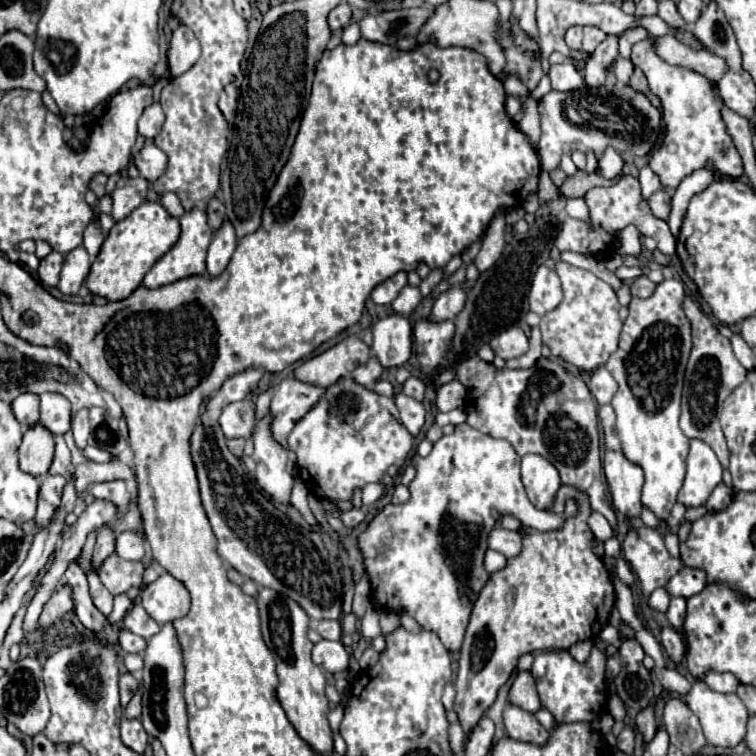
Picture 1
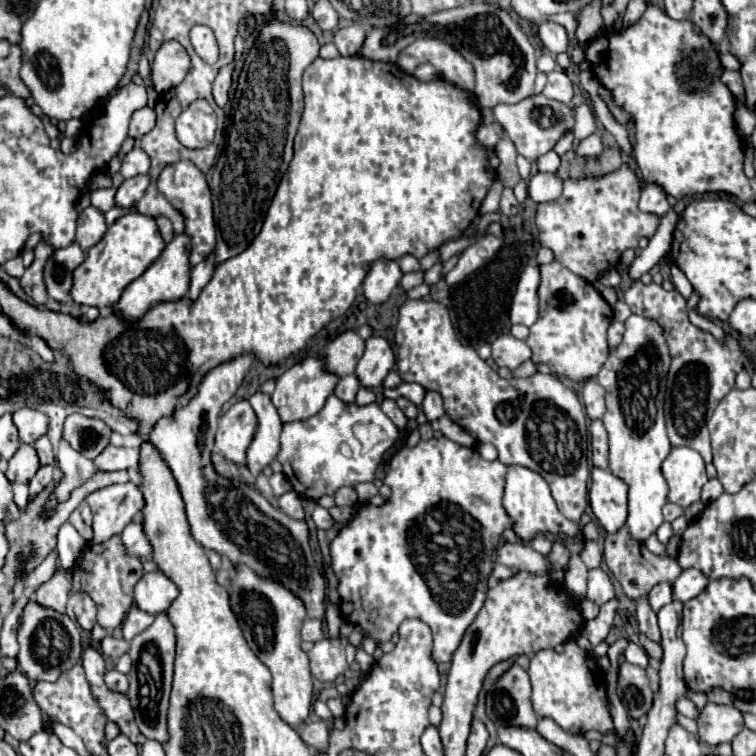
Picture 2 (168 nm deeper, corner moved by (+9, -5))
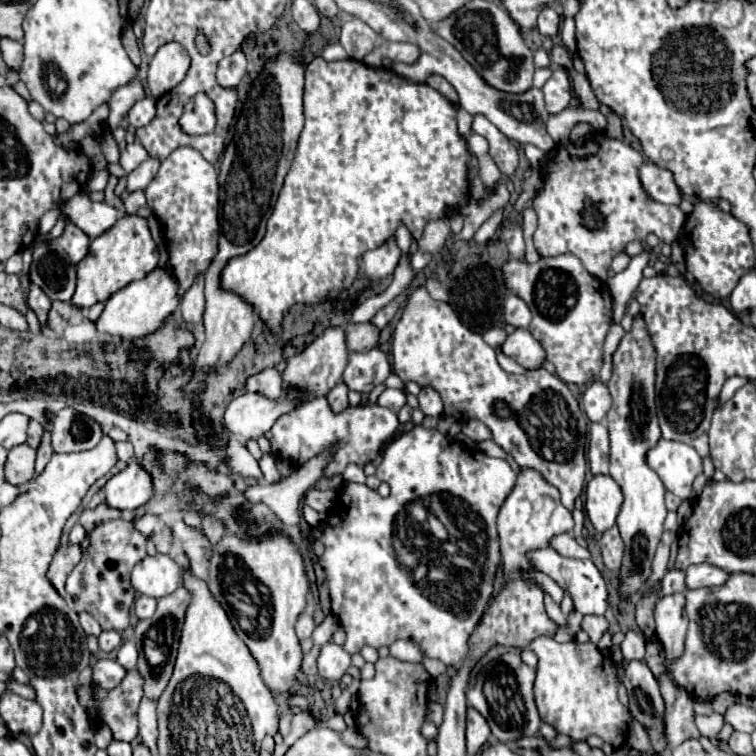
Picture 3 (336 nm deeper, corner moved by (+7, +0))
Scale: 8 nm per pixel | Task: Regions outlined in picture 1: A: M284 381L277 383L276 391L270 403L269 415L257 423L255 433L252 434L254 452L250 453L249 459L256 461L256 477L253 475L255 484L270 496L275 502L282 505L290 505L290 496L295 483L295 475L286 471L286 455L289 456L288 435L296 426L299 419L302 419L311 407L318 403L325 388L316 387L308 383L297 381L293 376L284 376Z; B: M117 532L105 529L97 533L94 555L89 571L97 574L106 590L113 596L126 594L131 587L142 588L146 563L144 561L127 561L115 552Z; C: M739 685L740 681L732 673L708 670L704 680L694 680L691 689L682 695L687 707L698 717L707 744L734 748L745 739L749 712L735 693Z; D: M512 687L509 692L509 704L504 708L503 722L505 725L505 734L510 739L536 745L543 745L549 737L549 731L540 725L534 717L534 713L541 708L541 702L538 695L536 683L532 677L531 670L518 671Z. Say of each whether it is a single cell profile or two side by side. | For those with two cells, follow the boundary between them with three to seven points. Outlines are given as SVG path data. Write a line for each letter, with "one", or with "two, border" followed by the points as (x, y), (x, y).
A: two, border (268, 415), (270, 418), (268, 426), (270, 435), (287, 451)
B: two, border (115, 552), (101, 564), (97, 573)
C: two, border (704, 680), (714, 690), (734, 693)
D: two, border (509, 703), (511, 702), (533, 714)

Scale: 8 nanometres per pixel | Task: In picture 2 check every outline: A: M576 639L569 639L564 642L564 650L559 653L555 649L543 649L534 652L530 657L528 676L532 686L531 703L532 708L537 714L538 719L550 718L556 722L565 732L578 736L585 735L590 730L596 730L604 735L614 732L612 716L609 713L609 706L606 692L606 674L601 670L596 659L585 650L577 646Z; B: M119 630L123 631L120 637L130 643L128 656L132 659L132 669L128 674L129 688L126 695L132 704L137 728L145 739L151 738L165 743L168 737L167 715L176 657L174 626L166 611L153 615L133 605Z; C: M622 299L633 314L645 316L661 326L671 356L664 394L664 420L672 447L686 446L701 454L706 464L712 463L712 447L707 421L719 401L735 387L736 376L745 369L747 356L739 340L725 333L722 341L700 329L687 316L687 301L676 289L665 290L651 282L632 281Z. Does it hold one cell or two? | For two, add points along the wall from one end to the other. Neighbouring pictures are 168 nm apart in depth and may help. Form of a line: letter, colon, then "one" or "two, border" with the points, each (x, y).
A: one
B: two, border (155, 615), (152, 622), (129, 642)
C: one

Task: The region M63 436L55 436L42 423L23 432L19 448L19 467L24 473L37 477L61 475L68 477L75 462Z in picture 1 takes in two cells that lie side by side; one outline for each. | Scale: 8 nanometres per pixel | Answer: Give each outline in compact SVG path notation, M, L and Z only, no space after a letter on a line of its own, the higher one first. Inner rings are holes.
M36 423L23 432L19 448L19 467L24 473L45 477L55 454L55 435L42 423Z
M55 436L54 459L47 474L68 477L72 473L75 462L71 460L71 451L66 445L63 436Z

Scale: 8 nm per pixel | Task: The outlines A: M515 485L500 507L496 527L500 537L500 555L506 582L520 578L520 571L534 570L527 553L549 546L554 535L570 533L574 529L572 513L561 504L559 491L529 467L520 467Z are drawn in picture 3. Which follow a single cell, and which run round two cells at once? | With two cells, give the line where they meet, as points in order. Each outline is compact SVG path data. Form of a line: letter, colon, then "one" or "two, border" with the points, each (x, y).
A: one

